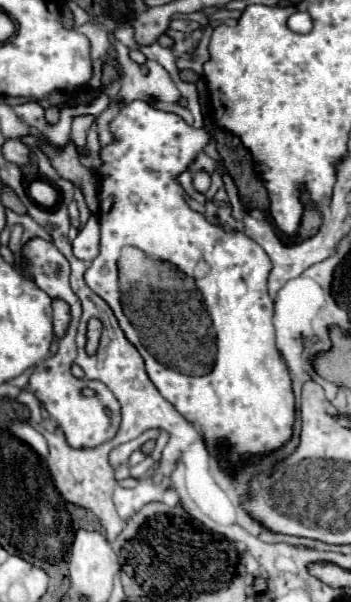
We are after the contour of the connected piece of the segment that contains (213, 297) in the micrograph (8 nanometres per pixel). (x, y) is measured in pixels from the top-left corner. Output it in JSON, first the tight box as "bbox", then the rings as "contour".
{"bbox":[85,100,295,472],"contour":[[[135,100],[125,106],[117,118],[111,122],[111,132],[115,142],[101,150],[103,166],[99,168],[99,256],[89,264],[85,272],[87,286],[105,298],[119,318],[119,274],[117,261],[123,246],[139,246],[154,260],[175,262],[183,274],[191,274],[203,290],[203,302],[215,326],[215,366],[203,374],[203,378],[191,378],[191,374],[175,374],[167,366],[159,366],[155,358],[145,358],[145,368],[151,382],[157,386],[163,398],[167,398],[175,410],[185,416],[191,424],[197,422],[203,440],[219,456],[223,470],[237,472],[247,460],[255,460],[277,452],[293,436],[295,422],[295,400],[291,378],[283,358],[275,348],[273,330],[273,300],[267,294],[267,276],[271,262],[265,250],[247,238],[243,232],[227,232],[221,226],[209,224],[203,214],[193,212],[185,204],[185,192],[175,180],[177,174],[189,168],[195,156],[209,144],[210,132],[206,128],[195,129],[187,126],[183,118],[169,112],[159,112],[149,104]]]}

